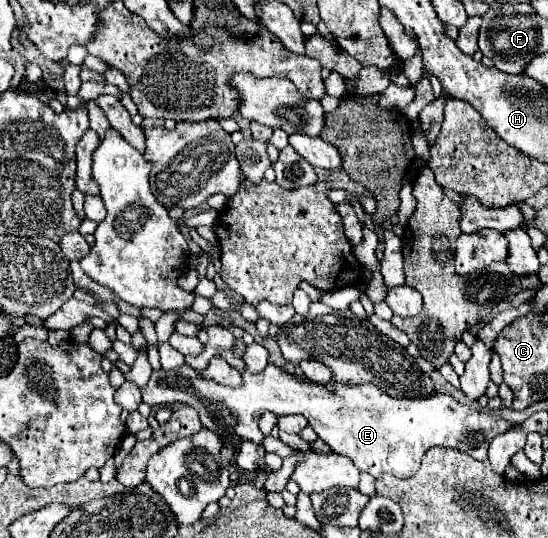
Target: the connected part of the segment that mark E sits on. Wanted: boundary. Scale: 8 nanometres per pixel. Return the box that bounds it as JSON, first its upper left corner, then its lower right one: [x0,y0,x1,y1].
[142,363,514,479]

